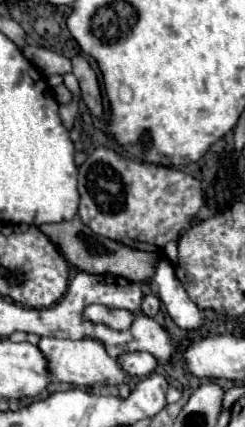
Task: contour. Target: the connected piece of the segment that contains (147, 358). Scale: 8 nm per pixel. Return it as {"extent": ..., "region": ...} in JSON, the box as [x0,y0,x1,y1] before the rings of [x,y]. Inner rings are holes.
{"extent":[117,351,159,379],"region":[[[139,351],[137,353],[125,353],[117,361],[135,379],[141,379],[141,377],[147,377],[147,375],[155,373],[155,369],[159,365],[157,359],[151,353],[139,353]]]}

